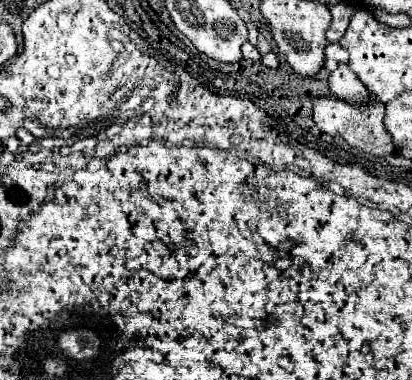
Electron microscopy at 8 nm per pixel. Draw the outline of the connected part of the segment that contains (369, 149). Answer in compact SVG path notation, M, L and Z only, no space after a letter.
M332 96L318 98L314 102L314 122L322 132L332 134L332 136L342 136L350 146L364 150L366 154L386 156L386 154L394 152L392 138L384 128L384 104L374 98L364 106L352 106L344 100L332 98Z

